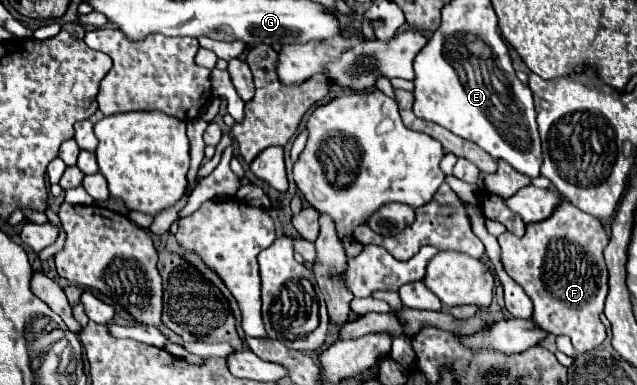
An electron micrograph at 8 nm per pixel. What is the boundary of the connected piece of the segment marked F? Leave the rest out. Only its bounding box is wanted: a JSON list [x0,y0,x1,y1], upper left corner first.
[497,201,609,353]

